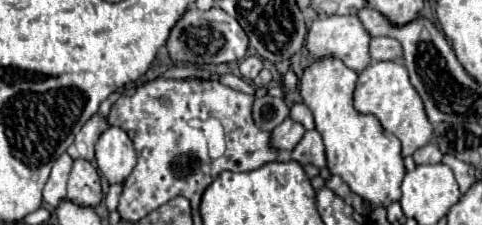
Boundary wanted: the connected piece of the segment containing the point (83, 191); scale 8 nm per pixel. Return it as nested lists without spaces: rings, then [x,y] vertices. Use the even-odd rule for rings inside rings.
[[[74,159],[70,179],[68,179],[68,197],[72,201],[78,201],[80,205],[98,207],[102,201],[102,187],[98,169],[84,159]]]

